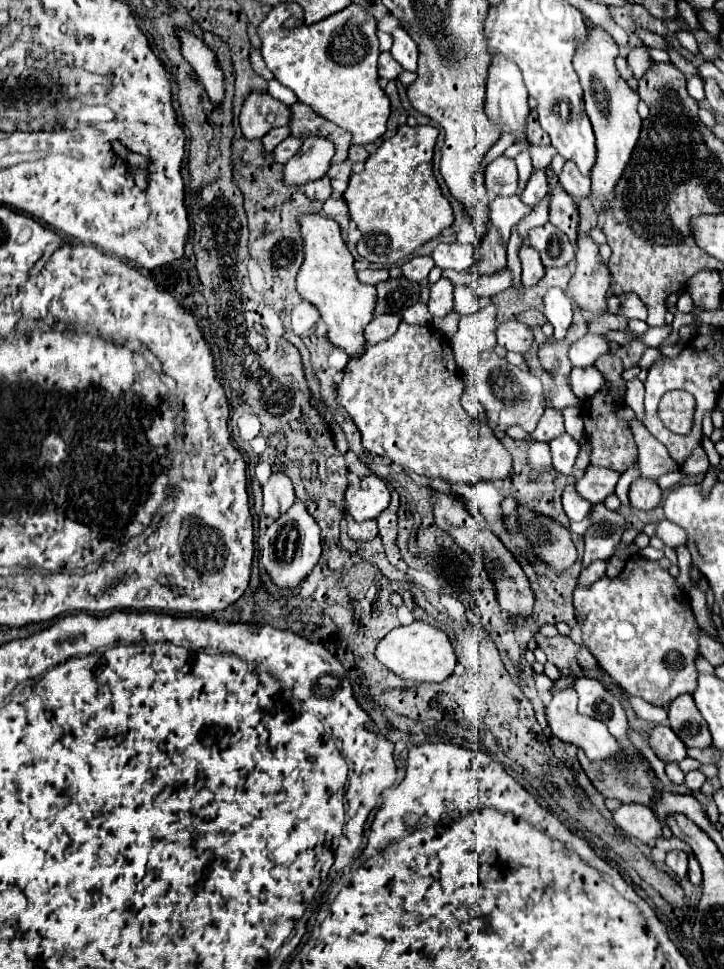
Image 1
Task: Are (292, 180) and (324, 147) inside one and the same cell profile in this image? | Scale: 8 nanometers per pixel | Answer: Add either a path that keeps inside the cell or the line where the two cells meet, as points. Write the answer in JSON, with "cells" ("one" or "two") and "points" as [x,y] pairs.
{"cells":"one","points":[[306,162]]}

